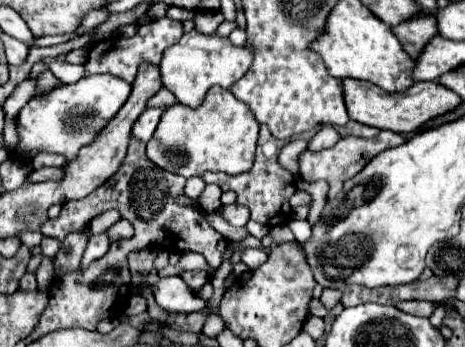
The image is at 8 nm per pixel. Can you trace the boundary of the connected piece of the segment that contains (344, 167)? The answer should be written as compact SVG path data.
M380 131L378 137L372 137L372 139L362 139L362 137L342 137L334 147L328 147L324 151L318 151L318 153L312 153L312 151L304 151L300 155L300 177L308 183L314 183L314 181L328 181L330 185L330 191L328 191L328 199L332 199L338 189L342 189L344 181L354 177L356 173L360 173L366 165L366 161L370 161L372 157L376 157L378 153L390 149L390 147L398 147L400 143L406 143L406 139L398 133L392 133L392 131Z

